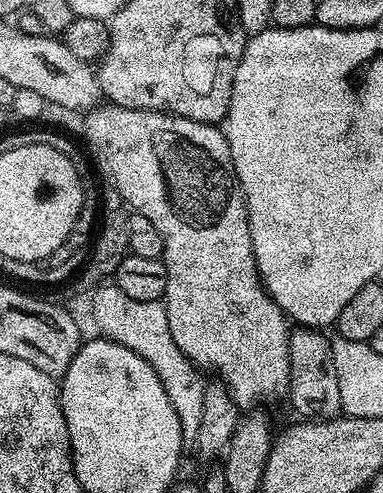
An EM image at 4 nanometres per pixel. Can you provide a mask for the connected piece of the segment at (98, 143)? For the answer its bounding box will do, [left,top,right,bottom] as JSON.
[84,103,291,411]

